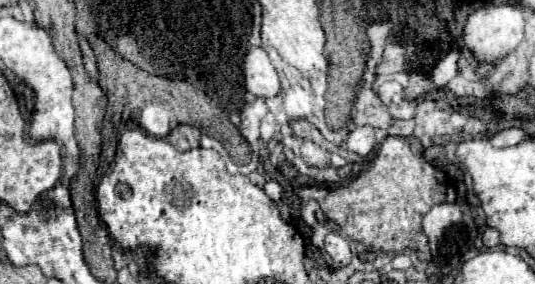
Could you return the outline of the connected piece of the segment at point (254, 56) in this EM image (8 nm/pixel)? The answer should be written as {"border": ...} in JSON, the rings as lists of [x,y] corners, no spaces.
{"border":[[[249,48],[245,54],[245,88],[259,98],[273,98],[279,94],[279,76],[263,48]]]}

